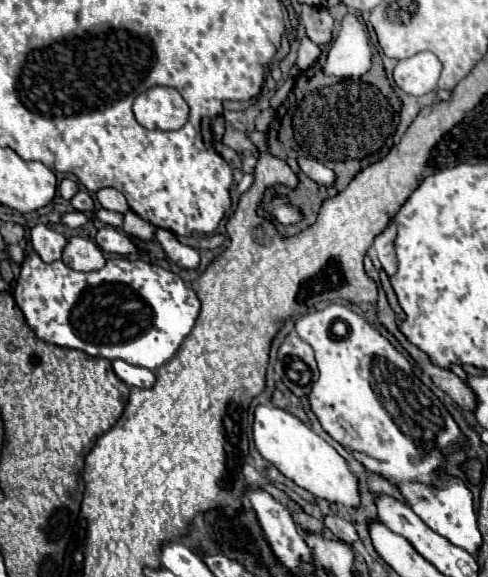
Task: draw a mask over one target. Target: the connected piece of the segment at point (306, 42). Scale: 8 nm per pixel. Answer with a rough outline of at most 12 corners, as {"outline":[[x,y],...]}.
{"outline":[[308,37],[300,41],[297,66],[301,71],[318,61],[320,47]]}

